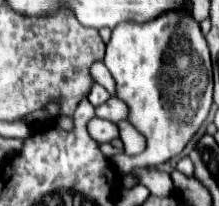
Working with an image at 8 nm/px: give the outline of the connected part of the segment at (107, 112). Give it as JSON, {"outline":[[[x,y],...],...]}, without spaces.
{"outline":[[[110,97],[106,103],[102,103],[100,107],[96,107],[96,117],[100,119],[108,119],[112,123],[118,123],[118,121],[126,121],[128,119],[128,107],[122,99],[118,97]]]}

